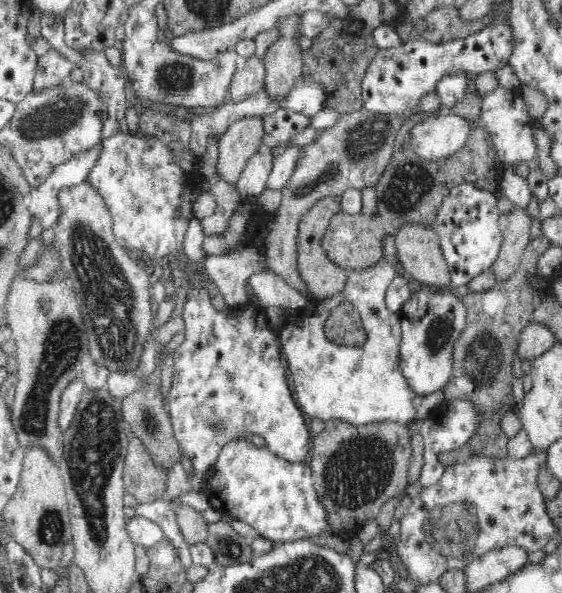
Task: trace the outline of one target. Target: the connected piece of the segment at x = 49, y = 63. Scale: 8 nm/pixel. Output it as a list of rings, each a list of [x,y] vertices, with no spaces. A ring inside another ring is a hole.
[[[49,49],[43,56],[38,57],[32,92],[39,93],[63,85],[69,81],[71,70],[75,67],[74,62],[60,52]]]

